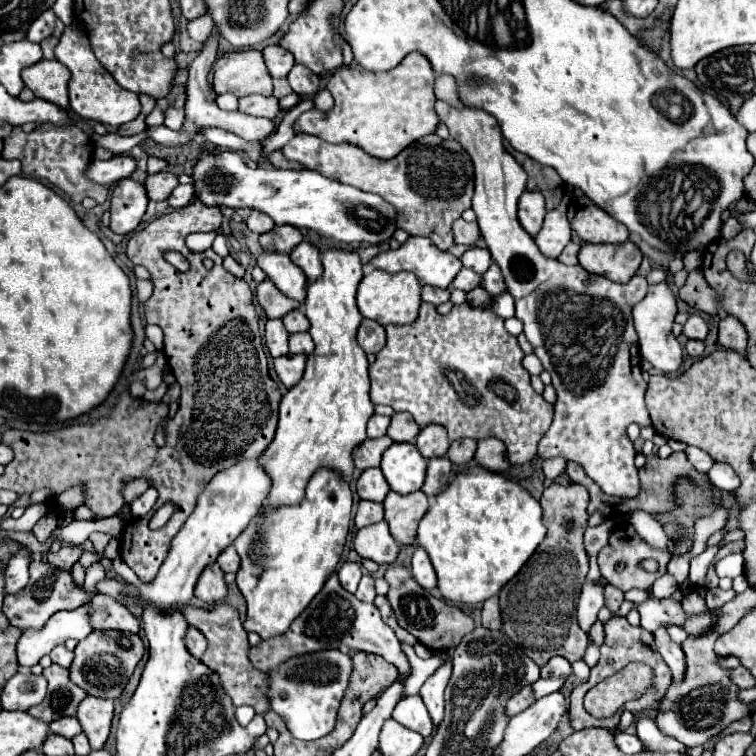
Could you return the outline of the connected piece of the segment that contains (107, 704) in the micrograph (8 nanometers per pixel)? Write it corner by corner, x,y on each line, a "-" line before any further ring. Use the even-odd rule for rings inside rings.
86,696
78,706
76,718
82,724
82,732
88,736
92,750
100,750
110,734
114,704
112,700

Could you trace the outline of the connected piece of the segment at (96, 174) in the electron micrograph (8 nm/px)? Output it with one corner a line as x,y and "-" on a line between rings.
118,154
108,162
94,160
90,162
90,168
88,168
90,180
100,184
112,184
118,180
130,178
132,172
136,172
136,160
130,154

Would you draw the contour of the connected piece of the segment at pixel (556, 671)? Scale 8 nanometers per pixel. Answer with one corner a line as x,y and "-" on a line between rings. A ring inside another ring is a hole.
554,656
542,670
540,670
540,678
554,678
554,676
564,676
570,670
570,662
562,660
560,656

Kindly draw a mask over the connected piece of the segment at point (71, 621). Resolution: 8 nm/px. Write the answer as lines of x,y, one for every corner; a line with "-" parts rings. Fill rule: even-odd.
86,606
74,612
58,612
54,614
44,628
40,630
22,630
22,636
16,644
16,656
22,666
34,666
42,656
46,656
54,646
64,644
68,638
82,640
92,628
88,624

